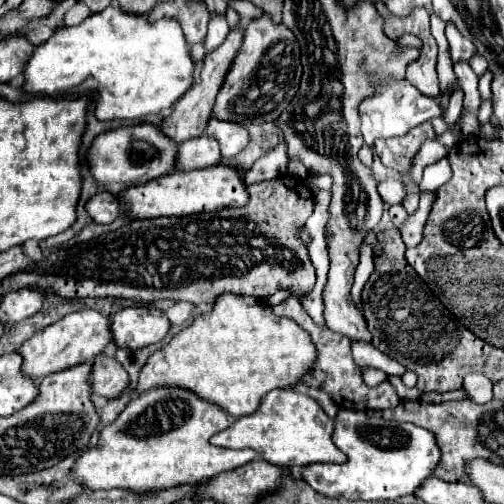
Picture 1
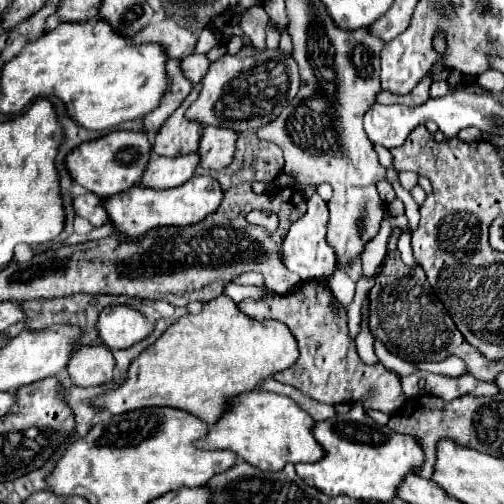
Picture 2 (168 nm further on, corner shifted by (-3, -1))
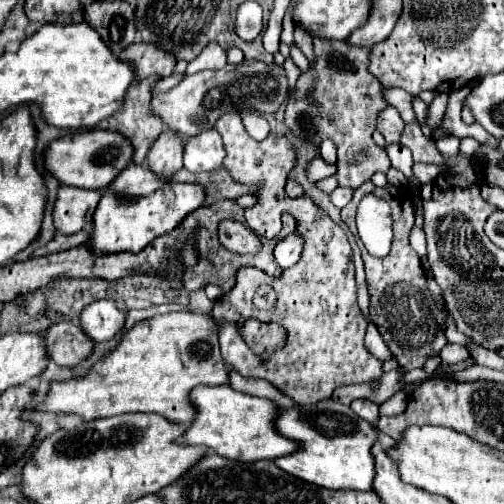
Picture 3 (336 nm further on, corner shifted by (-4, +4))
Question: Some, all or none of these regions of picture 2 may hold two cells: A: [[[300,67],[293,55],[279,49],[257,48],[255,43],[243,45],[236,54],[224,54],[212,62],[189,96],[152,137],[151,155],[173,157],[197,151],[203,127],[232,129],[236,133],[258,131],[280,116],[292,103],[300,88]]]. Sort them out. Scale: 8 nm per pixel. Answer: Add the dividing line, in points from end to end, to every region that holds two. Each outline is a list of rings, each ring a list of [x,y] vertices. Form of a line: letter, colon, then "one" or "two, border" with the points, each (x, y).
A: two, border (202, 80), (197, 98), (187, 108), (186, 115), (190, 119), (196, 119), (203, 126)

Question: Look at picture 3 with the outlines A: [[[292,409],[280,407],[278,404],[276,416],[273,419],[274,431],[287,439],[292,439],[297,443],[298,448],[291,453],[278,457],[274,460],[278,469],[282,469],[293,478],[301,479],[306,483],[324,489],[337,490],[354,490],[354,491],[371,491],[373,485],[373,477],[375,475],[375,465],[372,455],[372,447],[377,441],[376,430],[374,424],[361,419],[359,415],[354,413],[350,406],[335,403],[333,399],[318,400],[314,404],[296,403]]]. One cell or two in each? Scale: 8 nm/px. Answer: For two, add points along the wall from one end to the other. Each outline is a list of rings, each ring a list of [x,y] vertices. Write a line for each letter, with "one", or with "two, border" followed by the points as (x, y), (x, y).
A: one

